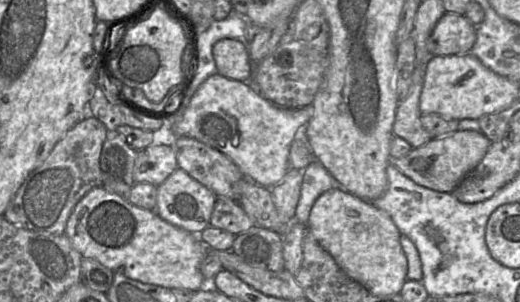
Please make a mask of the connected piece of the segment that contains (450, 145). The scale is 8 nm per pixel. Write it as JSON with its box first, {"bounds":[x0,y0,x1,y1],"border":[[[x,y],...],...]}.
{"bounds":[390,130,491,193],"border":[[[457,130],[446,136],[432,138],[425,145],[412,148],[407,155],[391,159],[390,163],[420,186],[452,193],[484,158],[490,144],[491,141],[481,131]]]}

